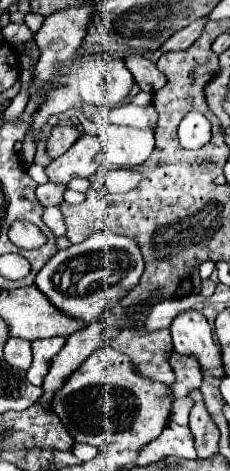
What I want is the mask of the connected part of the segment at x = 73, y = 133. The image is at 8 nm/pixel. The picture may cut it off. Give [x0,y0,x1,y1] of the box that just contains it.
[47,127,79,159]

